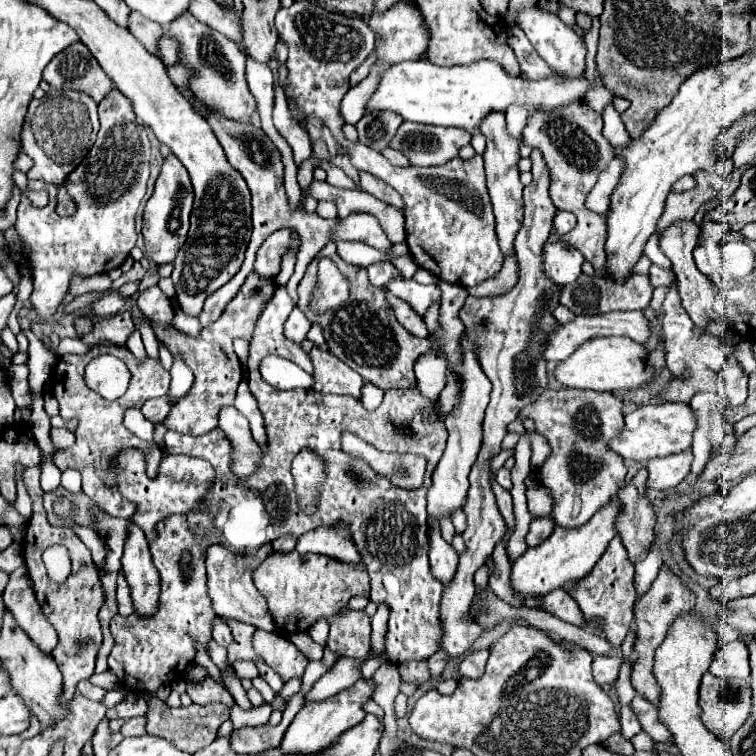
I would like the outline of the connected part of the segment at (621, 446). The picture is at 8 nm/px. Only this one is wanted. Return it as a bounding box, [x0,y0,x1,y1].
[609,402,695,464]

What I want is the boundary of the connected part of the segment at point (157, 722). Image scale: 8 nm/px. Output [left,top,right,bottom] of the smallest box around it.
[145,692,229,752]

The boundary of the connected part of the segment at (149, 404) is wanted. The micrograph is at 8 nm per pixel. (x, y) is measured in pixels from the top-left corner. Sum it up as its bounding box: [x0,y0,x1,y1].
[141,396,173,422]

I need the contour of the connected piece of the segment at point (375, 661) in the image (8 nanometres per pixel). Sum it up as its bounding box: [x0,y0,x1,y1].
[363,656,389,678]

